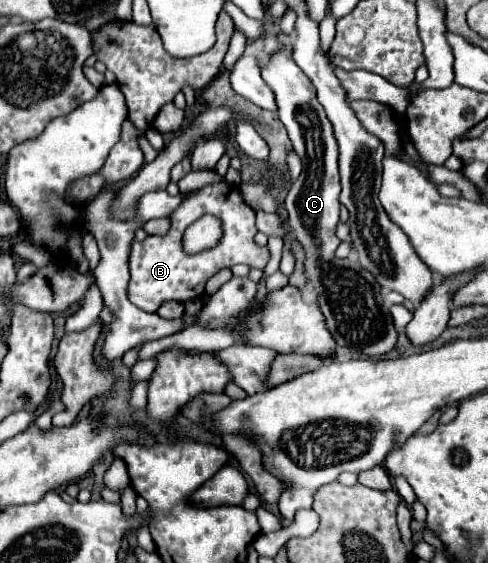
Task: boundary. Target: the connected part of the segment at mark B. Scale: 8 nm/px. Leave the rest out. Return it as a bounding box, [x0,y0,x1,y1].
[127,180,269,312]

